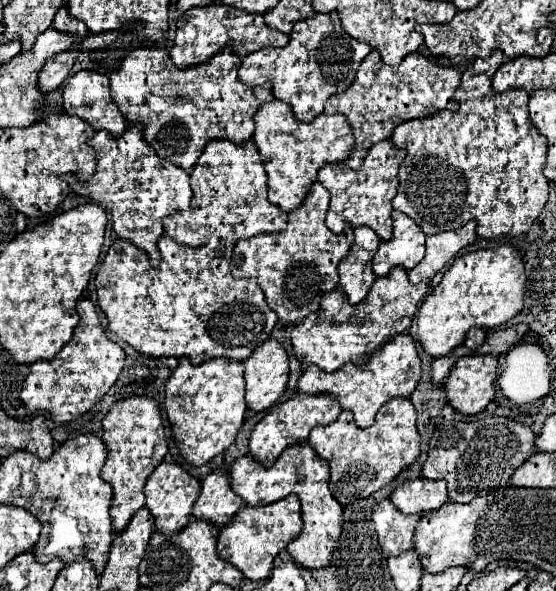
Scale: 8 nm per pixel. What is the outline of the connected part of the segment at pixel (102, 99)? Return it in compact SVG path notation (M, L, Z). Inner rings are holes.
M78 71L68 79L64 111L88 121L96 131L110 131L114 137L126 129L126 119L110 97L108 77L98 71Z

